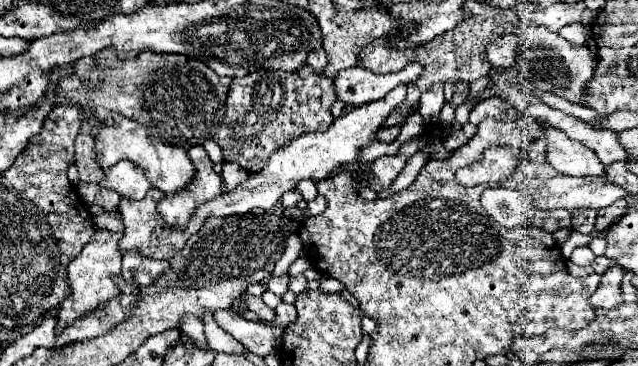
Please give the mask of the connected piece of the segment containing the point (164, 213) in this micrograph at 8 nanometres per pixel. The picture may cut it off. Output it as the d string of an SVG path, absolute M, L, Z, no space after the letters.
M195 145L187 151L187 155L197 169L193 183L181 193L165 195L165 199L159 203L159 215L163 223L175 229L187 227L199 205L221 195L221 177L213 171L213 161L205 149L201 145Z

